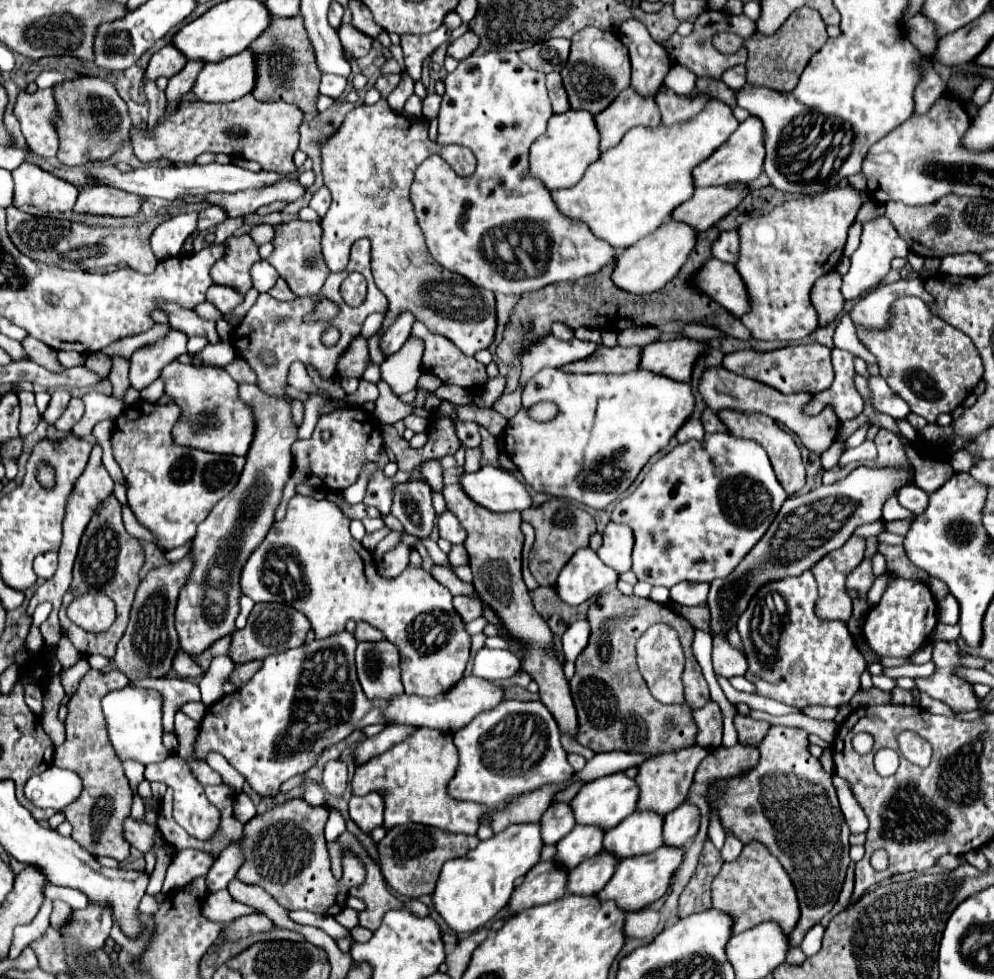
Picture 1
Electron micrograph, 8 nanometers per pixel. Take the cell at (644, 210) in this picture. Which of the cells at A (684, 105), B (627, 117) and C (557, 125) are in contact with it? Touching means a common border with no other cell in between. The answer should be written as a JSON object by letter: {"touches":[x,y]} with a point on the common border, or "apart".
{"A":{"touches":[690,117]},"B":{"touches":[628,131]},"C":{"touches":[581,178]}}

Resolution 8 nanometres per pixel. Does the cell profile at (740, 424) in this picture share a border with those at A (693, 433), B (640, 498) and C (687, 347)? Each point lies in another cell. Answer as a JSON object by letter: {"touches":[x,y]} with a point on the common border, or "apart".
{"A":"apart","B":{"touches":[768,458]},"C":"apart"}

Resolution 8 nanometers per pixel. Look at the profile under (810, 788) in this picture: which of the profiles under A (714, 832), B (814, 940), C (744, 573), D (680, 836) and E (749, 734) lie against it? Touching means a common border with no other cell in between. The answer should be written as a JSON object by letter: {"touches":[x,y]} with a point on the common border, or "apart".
{"A":{"touches":[720,819]},"B":{"touches":[807,932]},"C":"apart","D":"apart","E":{"touches":[763,736]}}

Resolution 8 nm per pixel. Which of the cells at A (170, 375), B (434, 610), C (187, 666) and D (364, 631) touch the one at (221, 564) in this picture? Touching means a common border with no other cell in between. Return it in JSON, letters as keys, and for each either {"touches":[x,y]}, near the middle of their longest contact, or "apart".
{"A":{"touches":[254,416]},"B":{"touches":[249,556]},"C":{"touches":[186,652]},"D":"apart"}

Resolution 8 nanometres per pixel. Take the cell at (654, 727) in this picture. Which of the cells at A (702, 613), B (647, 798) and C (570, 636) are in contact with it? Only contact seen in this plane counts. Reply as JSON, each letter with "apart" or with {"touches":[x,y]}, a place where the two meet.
{"A":{"touches":[683,617]},"B":{"touches":[672,751]},"C":{"touches":[588,638]}}

